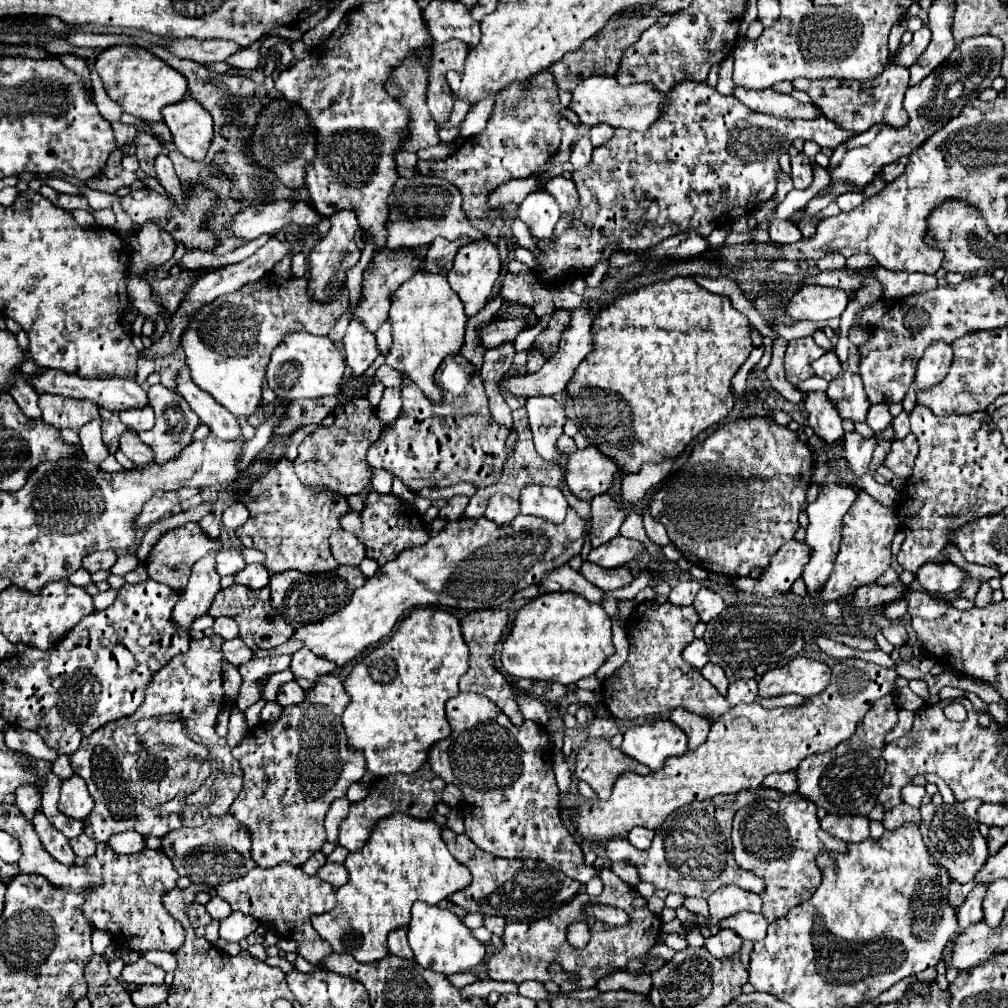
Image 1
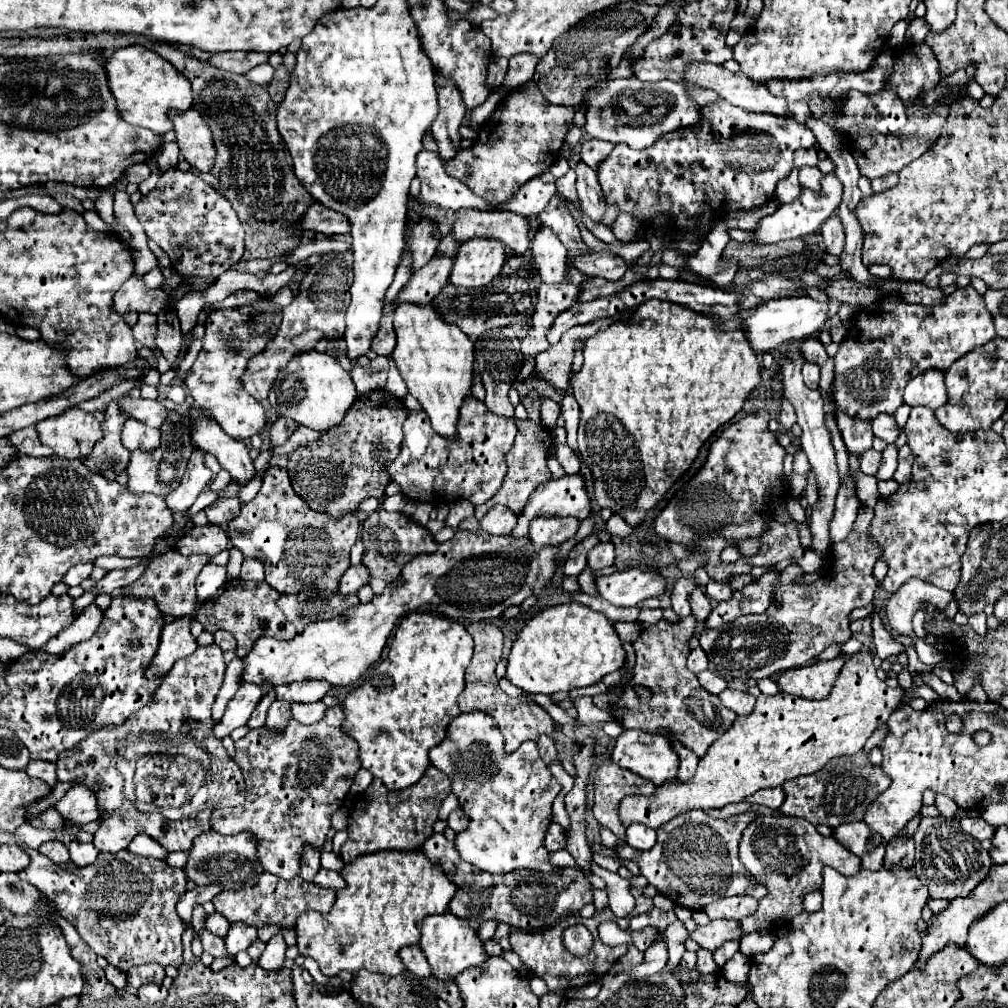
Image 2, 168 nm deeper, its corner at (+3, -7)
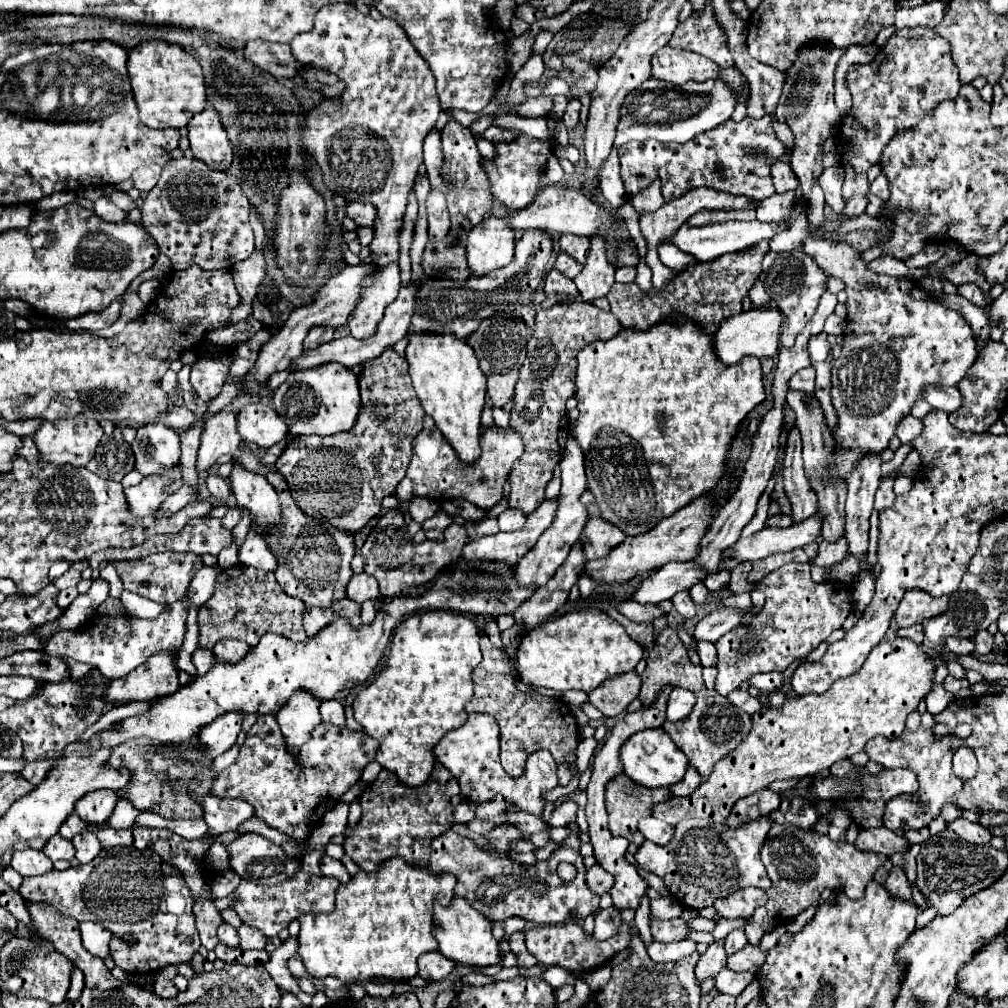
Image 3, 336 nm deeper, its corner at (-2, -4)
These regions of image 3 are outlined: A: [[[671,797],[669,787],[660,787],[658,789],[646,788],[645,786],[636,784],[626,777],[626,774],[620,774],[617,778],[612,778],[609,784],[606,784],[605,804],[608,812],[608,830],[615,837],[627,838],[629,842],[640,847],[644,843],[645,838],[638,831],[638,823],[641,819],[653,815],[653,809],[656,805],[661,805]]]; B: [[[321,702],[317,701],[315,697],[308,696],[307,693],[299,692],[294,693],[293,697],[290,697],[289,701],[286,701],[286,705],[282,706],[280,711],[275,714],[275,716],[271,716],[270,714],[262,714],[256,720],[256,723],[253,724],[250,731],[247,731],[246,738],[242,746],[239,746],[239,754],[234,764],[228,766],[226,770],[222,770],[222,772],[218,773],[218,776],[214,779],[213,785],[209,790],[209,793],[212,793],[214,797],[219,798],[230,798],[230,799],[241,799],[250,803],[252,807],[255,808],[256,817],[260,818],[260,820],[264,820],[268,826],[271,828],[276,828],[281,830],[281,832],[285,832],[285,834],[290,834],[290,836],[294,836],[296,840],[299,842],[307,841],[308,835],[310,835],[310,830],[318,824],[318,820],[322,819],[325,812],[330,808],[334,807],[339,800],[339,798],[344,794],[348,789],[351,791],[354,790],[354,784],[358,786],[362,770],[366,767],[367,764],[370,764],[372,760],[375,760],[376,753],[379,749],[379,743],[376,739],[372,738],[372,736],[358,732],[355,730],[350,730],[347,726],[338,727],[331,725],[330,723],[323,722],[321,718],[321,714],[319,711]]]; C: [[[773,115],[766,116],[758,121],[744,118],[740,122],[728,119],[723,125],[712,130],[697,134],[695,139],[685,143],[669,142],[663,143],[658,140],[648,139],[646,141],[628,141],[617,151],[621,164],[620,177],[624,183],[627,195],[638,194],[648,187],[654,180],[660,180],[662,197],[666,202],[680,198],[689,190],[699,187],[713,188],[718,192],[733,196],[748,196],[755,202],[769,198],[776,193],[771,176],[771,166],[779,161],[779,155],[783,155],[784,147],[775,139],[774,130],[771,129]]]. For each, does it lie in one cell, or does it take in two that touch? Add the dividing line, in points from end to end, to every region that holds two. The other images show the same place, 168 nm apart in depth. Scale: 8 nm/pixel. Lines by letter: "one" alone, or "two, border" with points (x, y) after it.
A: one
B: two, border (275, 716), (286, 748), (295, 756), (300, 748), (311, 738), (312, 732), (323, 722)
C: one

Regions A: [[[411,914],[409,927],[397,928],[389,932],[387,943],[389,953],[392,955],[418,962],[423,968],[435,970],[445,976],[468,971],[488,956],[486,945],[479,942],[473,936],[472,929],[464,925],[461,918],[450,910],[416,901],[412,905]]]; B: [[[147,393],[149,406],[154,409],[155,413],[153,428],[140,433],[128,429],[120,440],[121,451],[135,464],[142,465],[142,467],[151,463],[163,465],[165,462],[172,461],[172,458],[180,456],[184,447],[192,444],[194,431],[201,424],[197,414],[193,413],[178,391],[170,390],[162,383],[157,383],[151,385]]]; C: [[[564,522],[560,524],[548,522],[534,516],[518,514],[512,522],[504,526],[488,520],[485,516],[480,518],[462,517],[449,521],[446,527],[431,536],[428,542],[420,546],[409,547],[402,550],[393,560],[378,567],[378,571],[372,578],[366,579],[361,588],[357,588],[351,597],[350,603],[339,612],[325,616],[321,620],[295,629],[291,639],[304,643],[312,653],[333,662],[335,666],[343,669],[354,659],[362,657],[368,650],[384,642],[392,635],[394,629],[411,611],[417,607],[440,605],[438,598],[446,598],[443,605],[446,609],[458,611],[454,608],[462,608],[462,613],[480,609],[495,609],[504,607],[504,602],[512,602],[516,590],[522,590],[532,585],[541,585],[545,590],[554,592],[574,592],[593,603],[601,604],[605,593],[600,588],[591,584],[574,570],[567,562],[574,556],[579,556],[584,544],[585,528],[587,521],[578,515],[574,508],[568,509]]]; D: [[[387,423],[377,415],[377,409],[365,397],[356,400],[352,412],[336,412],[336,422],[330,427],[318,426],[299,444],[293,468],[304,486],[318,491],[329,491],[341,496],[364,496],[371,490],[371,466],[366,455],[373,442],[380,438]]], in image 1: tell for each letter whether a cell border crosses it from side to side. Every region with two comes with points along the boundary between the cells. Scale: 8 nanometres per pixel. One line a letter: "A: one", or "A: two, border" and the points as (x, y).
A: two, border (407, 928), (408, 945), (415, 960)
B: two, border (138, 433), (139, 439), (149, 448), (153, 462)
C: two, border (567, 563), (555, 567), (545, 574), (541, 578), (540, 584)
D: one

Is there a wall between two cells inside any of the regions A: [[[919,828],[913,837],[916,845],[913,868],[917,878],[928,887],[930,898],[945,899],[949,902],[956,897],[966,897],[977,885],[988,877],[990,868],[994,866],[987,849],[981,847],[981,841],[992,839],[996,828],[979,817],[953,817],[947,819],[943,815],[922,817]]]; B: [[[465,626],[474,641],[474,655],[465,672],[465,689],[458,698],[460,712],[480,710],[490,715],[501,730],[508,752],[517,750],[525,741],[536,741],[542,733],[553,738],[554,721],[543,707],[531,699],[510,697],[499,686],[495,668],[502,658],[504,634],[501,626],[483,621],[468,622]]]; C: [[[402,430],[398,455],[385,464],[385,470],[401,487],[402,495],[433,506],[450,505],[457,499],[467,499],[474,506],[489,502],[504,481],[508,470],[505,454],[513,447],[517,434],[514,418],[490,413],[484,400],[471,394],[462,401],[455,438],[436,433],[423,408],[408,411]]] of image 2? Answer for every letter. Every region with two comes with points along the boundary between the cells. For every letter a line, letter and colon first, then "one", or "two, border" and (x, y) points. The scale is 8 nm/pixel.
A: two, border (960, 820), (960, 826), (980, 842)
B: one
C: one

